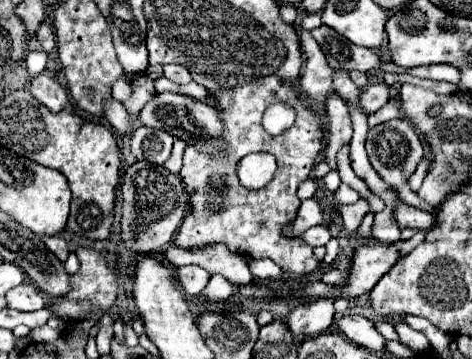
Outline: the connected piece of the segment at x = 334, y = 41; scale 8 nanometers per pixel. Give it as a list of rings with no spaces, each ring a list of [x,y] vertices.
[[[322,25],[322,27],[318,27],[310,33],[318,41],[318,45],[322,47],[322,51],[328,59],[328,65],[332,69],[368,73],[372,69],[384,67],[384,63],[382,63],[382,59],[378,57],[376,51],[366,49],[366,47],[356,47],[354,43],[350,43],[348,39],[344,39],[342,35],[338,35],[330,27]]]

